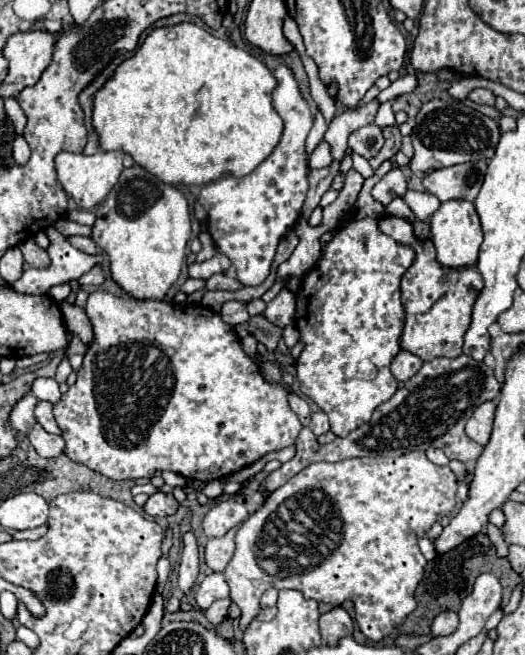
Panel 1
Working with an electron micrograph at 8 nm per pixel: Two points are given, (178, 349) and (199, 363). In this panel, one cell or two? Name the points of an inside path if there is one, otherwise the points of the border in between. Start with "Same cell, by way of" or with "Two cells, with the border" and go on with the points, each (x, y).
Same cell, by way of (177, 356), (177, 364)

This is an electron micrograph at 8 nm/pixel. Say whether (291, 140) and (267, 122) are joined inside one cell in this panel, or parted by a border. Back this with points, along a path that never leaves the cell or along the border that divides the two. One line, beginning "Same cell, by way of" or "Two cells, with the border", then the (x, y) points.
Two cells, with the border (259, 166), (275, 150), (283, 135), (283, 118), (277, 114), (272, 105), (272, 93), (279, 85)

